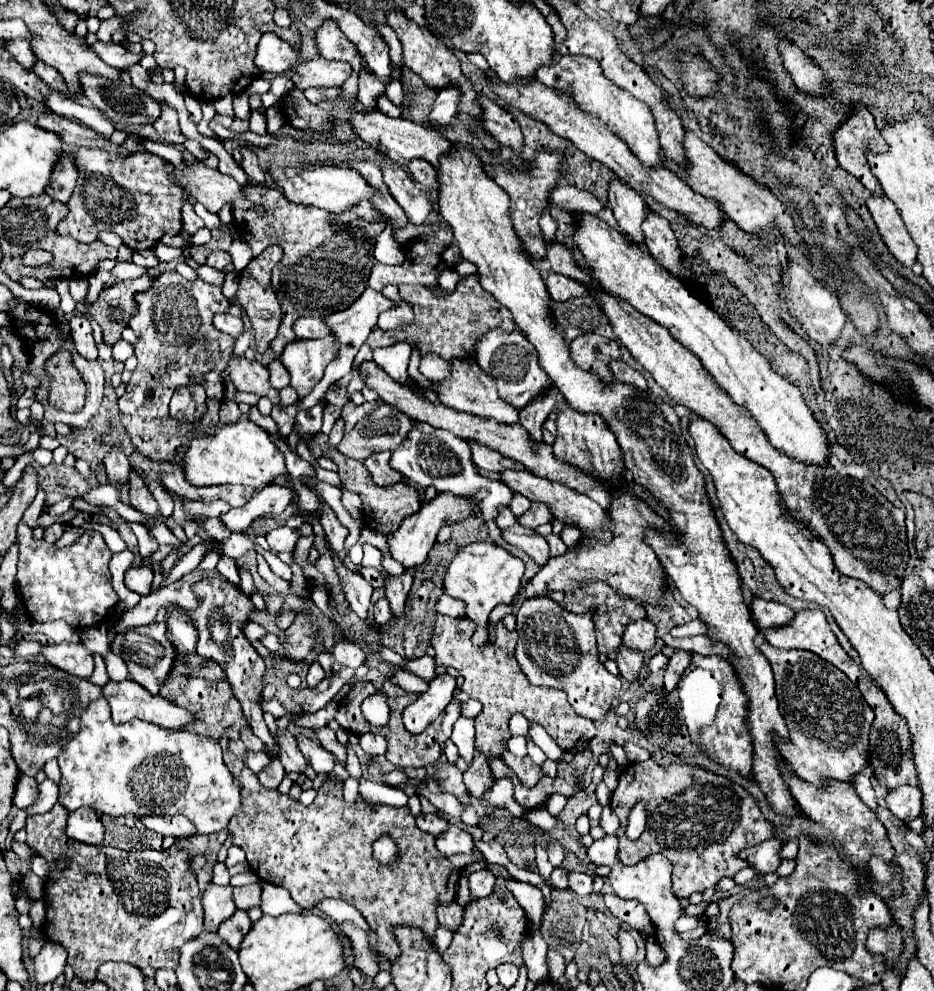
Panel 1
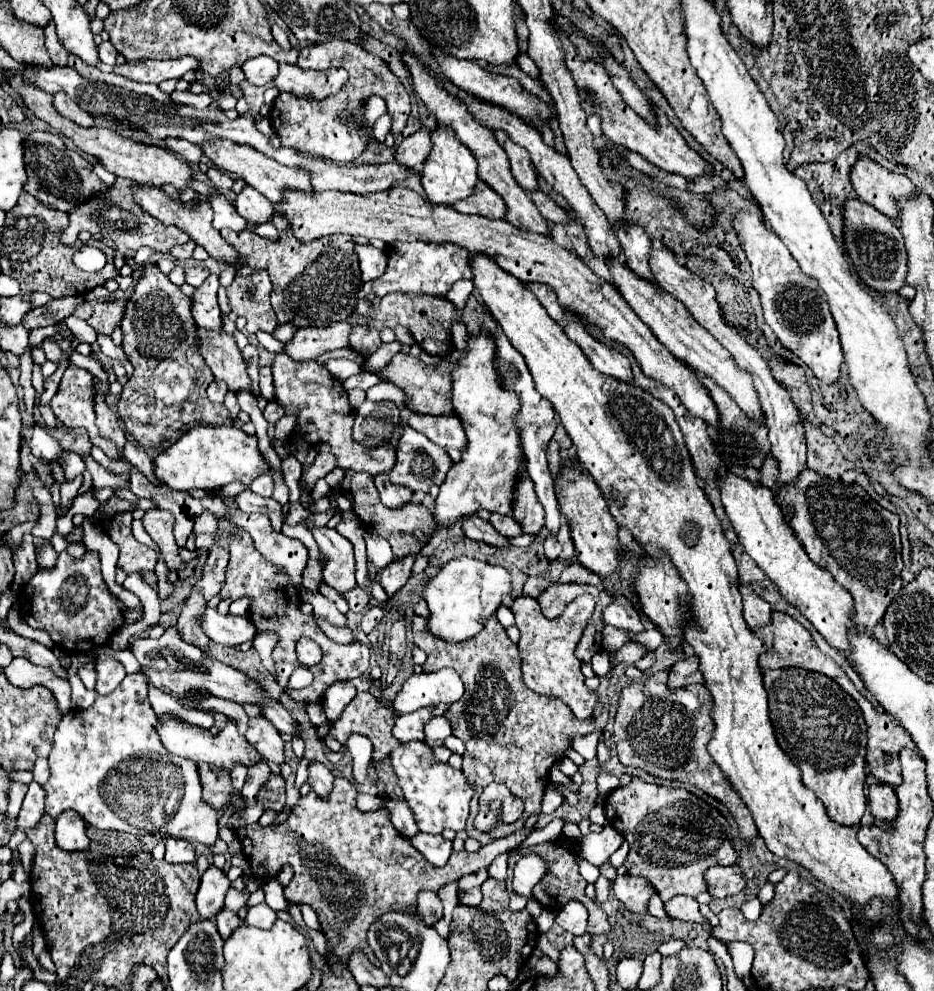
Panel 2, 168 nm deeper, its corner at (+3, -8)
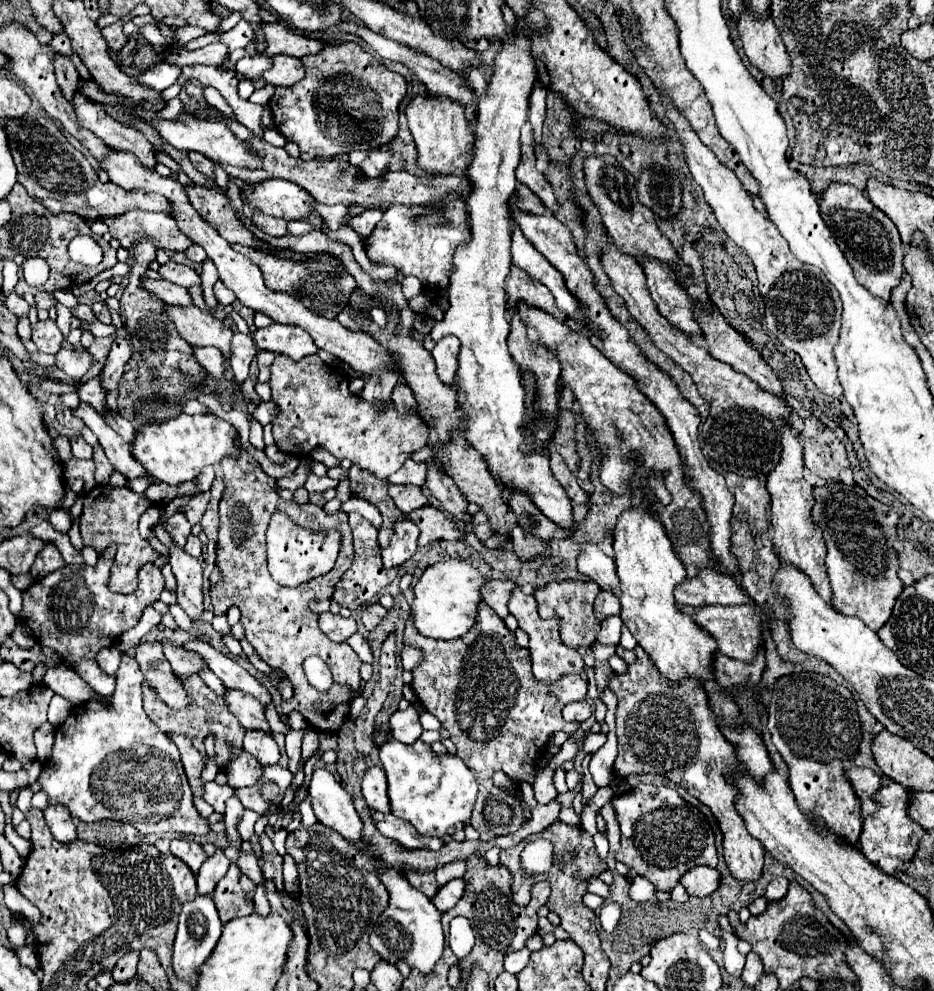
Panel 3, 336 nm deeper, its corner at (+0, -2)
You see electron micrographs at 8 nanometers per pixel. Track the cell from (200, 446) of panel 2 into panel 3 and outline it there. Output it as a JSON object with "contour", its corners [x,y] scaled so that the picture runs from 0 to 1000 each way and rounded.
{"contour":[[[193,418],[169,428],[154,428],[141,448],[141,458],[156,472],[161,480],[178,488],[195,488],[208,484],[218,470],[236,468],[240,462],[257,462],[257,450],[253,448],[255,436],[248,428],[231,420],[201,420]]]}

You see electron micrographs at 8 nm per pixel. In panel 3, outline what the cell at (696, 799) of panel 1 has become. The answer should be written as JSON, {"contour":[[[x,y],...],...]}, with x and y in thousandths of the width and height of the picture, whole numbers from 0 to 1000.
{"contour":[[[685,789],[675,799],[657,803],[655,811],[666,840],[666,856],[662,858],[660,868],[679,876],[685,884],[696,888],[702,898],[717,900],[732,880],[747,872],[769,872],[767,846],[758,825],[724,797]]]}

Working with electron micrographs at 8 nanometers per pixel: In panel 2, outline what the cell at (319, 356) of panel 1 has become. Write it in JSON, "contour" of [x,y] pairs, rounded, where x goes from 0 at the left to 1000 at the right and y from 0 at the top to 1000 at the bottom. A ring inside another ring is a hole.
{"contour":[[[297,357],[292,365],[292,390],[294,404],[305,412],[305,418],[318,420],[318,430],[314,442],[324,440],[331,448],[352,448],[359,458],[361,470],[369,474],[391,474],[399,480],[416,476],[423,470],[423,450],[416,446],[412,450],[393,452],[378,444],[380,414],[372,404],[372,396],[363,383],[357,383],[352,373],[339,365],[316,365],[305,357]],[[369,416],[369,422],[365,422]]]}

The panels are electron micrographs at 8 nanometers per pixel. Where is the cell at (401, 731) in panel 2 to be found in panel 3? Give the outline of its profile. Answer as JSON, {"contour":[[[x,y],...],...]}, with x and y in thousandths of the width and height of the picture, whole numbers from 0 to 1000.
{"contour":[[[439,712],[437,716],[426,716],[420,720],[418,725],[418,739],[422,743],[422,747],[428,747],[433,751],[441,751],[450,745],[452,741],[452,733],[450,733],[450,720],[443,712]]]}

